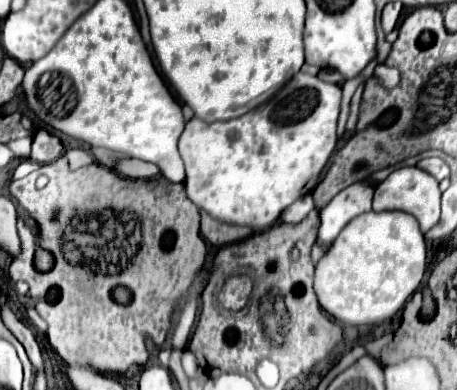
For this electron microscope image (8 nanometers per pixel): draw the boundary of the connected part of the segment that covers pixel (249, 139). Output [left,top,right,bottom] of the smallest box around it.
[178,71,342,231]

